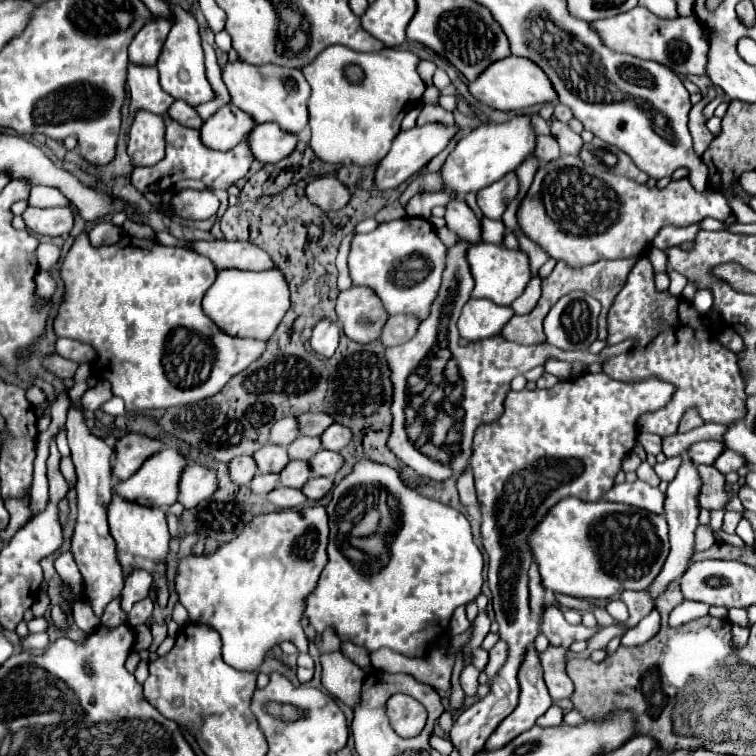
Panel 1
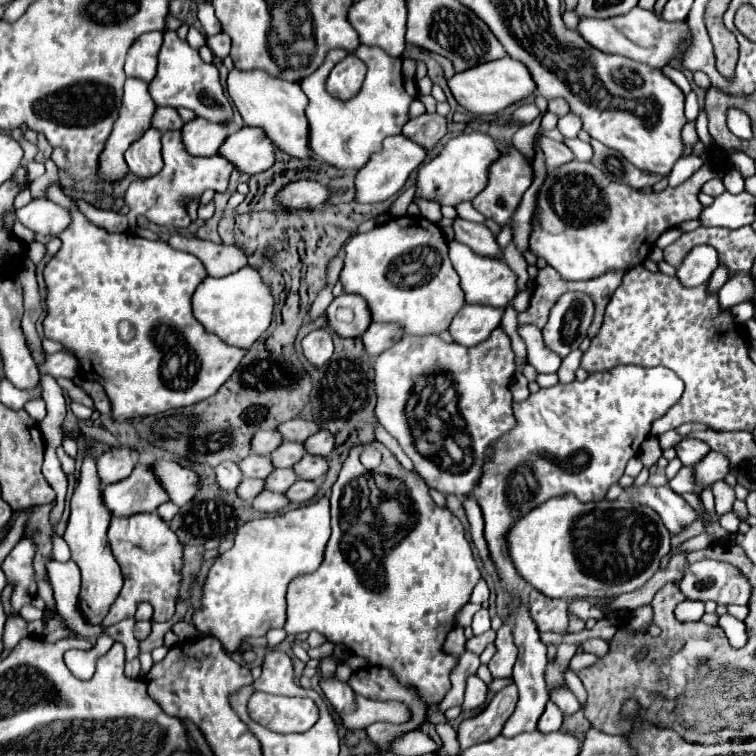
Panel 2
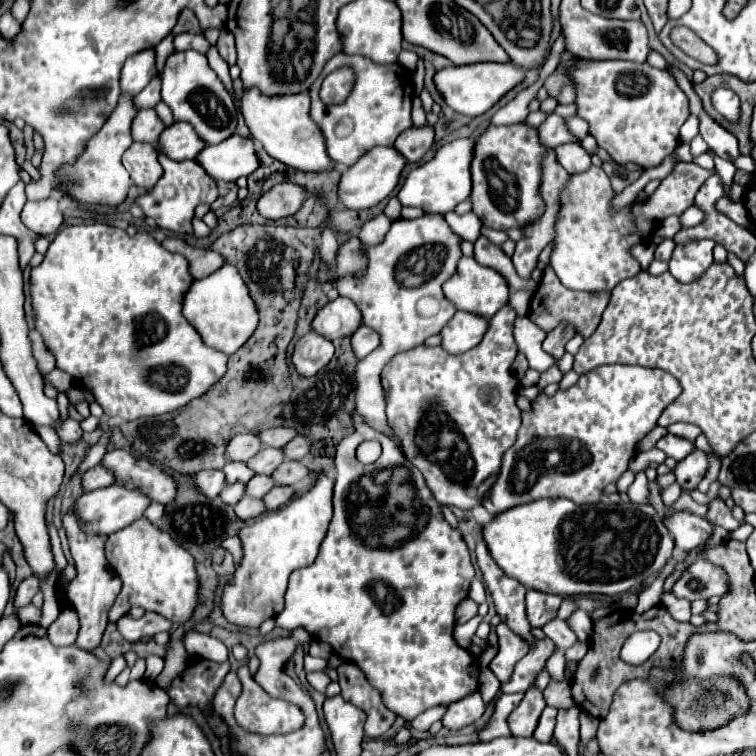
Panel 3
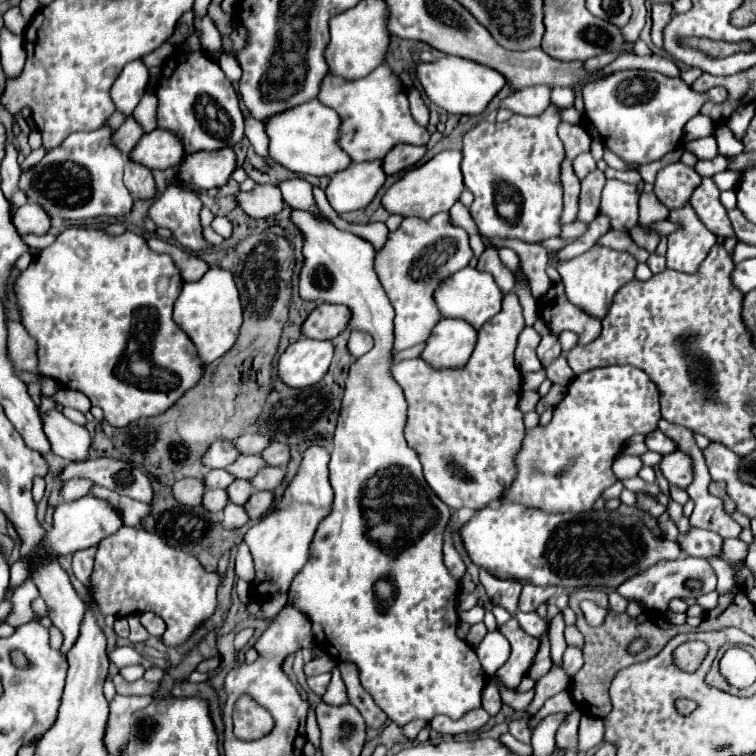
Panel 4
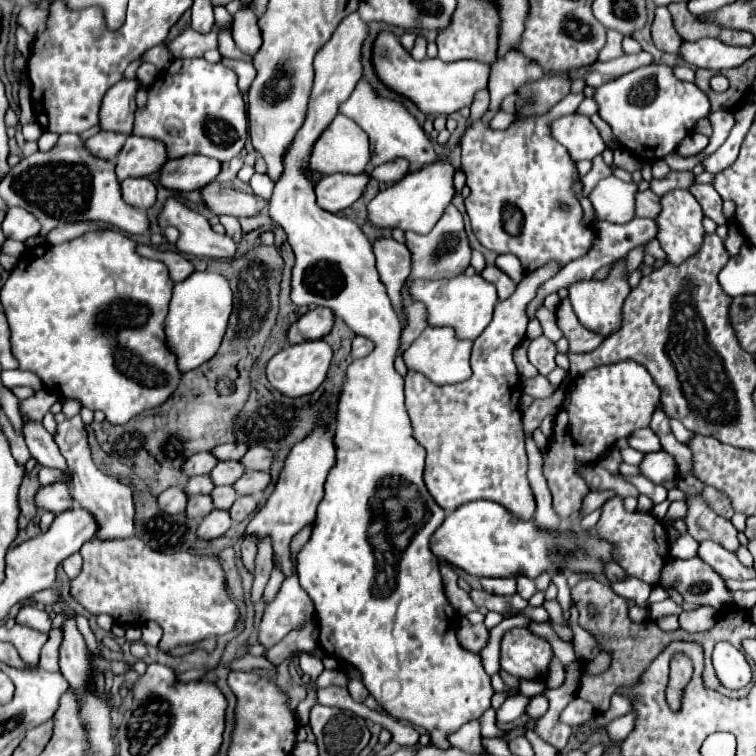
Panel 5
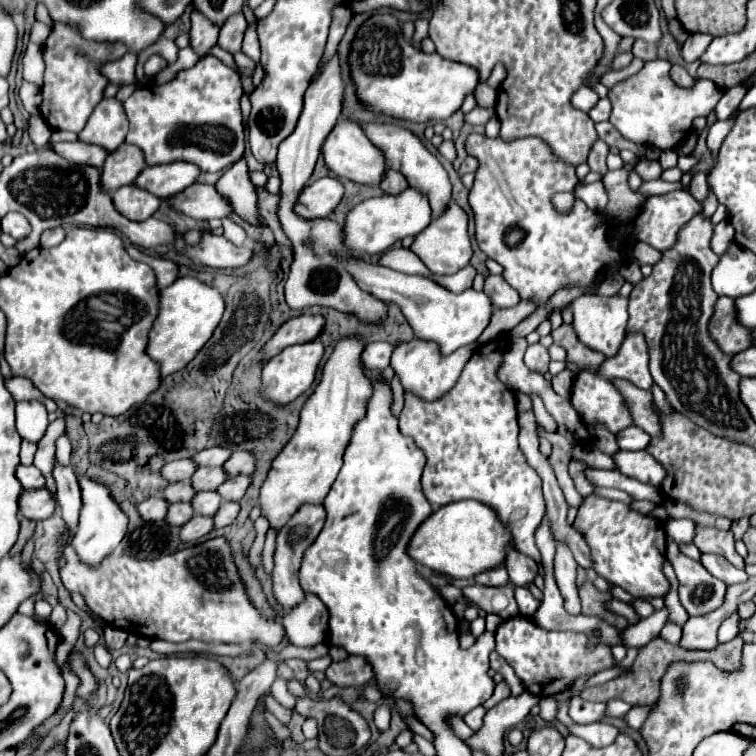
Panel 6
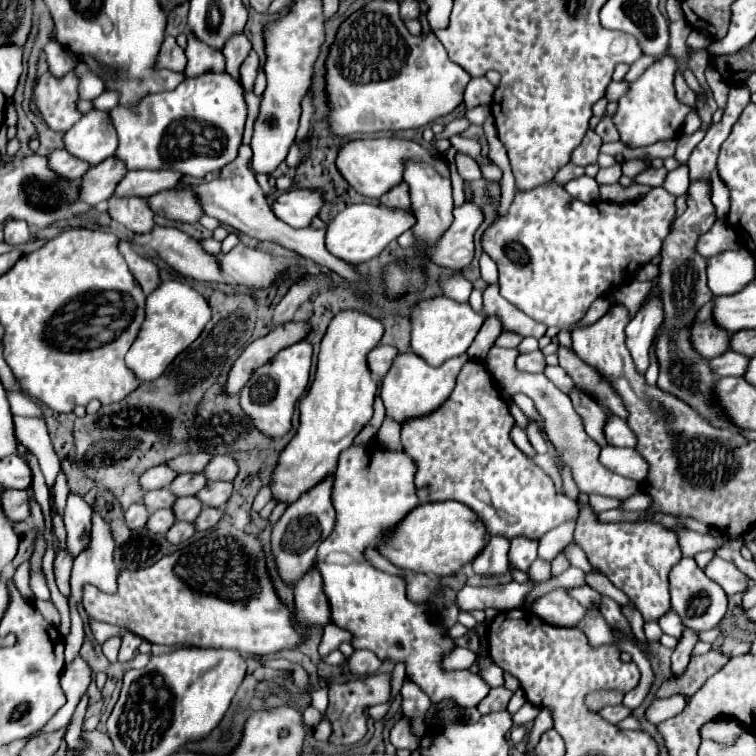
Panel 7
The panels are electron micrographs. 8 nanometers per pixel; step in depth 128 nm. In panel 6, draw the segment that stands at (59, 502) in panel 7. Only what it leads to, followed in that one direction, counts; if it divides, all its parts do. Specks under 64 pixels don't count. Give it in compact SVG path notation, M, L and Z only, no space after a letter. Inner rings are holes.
M62 434L62 436L56 440L56 460L62 462L62 464L68 464L68 462L70 462L70 452L72 452L70 438L68 438L66 434Z

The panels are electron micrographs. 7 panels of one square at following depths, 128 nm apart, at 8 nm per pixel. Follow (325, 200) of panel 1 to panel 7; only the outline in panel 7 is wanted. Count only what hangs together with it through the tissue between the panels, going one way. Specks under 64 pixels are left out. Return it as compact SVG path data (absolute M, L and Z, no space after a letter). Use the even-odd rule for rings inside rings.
M176 188L168 192L158 192L156 196L148 198L152 210L168 220L180 222L198 222L204 216L204 210L198 202L198 196L190 188Z

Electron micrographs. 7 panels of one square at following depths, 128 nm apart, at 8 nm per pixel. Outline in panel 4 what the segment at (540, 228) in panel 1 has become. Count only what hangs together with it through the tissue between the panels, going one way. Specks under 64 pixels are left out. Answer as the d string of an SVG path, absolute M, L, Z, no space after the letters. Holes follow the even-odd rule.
M674 162L658 172L653 191L668 210L676 210L688 204L692 192L700 186L700 182L702 176L694 168L682 162ZM594 170L590 172L584 180L582 180L582 192L580 192L580 206L578 206L578 214L576 220L588 224L596 218L598 208L600 208L600 194L602 188L606 184L606 176L602 170ZM596 244L592 250L580 254L580 256L558 262L556 270L560 272L560 278L566 286L568 300L572 300L572 304L584 308L584 312L590 312L592 316L604 318L604 312L608 312L616 290L634 278L636 264L638 262L630 254L616 252L608 246Z

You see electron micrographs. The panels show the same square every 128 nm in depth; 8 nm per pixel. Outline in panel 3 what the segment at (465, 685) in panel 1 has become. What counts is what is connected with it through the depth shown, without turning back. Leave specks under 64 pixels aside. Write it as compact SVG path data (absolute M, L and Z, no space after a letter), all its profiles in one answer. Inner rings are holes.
M476 690L468 696L464 696L462 700L458 700L456 704L448 706L448 712L442 718L442 724L446 728L462 728L466 724L476 722L482 714L484 714L484 700L482 700L480 692Z

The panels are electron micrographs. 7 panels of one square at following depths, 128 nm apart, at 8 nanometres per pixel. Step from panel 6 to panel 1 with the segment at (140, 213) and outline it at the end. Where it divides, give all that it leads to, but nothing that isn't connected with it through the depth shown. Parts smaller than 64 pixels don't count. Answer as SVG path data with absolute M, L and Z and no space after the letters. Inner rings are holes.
M136 110L128 132L128 156L134 166L152 166L164 158L164 118Z

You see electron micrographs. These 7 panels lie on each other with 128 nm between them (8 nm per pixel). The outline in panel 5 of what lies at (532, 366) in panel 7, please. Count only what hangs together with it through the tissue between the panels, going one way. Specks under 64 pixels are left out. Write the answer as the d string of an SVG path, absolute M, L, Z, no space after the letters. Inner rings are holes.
M538 336L538 338L534 338L530 342L528 358L538 368L540 374L546 376L546 374L550 374L556 368L554 356L556 356L556 344L550 342L546 336Z

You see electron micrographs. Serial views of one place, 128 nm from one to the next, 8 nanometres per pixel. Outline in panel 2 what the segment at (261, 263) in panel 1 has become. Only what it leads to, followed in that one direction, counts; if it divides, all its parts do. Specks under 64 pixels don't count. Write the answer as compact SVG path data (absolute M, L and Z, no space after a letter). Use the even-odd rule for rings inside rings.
M174 234L168 244L176 250L194 254L202 260L202 264L208 270L208 276L228 276L244 266L248 266L248 256L242 248L226 246L226 244L214 244L200 238L190 238L182 234Z

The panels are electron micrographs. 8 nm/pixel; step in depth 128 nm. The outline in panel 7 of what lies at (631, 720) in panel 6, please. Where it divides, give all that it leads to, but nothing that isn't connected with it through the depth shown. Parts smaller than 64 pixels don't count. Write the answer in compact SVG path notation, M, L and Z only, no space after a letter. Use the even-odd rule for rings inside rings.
M672 696L672 698L654 700L654 702L646 708L646 720L652 722L652 724L660 724L660 722L676 716L678 712L682 712L684 706L686 706L684 696Z

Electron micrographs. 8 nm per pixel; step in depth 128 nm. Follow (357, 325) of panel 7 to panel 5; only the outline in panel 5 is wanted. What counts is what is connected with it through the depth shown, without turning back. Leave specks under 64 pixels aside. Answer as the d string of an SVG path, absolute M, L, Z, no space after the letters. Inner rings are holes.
M312 432L308 440L302 440L300 444L296 444L296 448L290 450L286 466L280 472L280 478L272 496L258 510L258 514L254 514L254 518L250 520L246 528L246 534L248 536L252 534L256 542L260 542L266 536L270 538L272 548L274 548L274 566L284 576L292 576L296 572L296 560L292 556L290 542L304 526L314 524L316 508L324 496L324 482L334 462L336 462L336 452L334 452L330 432Z

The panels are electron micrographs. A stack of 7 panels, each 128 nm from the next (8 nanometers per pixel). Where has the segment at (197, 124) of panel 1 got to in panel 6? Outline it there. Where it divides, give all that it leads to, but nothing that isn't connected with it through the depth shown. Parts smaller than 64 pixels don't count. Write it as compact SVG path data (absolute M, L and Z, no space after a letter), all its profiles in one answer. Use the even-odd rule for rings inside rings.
M82 140L78 142L60 142L54 146L56 152L60 152L62 156L66 156L72 162L80 162L80 164L92 164L92 166L102 166L108 150L96 146L96 144L86 144Z

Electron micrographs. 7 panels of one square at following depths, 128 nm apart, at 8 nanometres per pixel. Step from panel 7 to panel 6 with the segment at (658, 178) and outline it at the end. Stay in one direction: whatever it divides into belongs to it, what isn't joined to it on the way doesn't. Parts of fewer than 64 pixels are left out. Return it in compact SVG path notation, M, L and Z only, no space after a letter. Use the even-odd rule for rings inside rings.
M640 160L638 166L634 168L644 180L656 180L662 174L662 168L658 164L658 160Z

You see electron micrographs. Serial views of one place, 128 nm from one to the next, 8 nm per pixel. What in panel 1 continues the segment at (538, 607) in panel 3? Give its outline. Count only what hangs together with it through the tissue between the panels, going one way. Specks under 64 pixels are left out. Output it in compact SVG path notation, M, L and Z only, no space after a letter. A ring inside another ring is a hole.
M548 606L542 616L542 634L550 640L550 644L568 648L576 640L590 640L596 636L600 626L586 628L584 624L568 624L558 606Z

